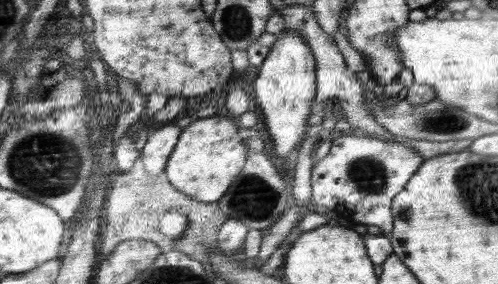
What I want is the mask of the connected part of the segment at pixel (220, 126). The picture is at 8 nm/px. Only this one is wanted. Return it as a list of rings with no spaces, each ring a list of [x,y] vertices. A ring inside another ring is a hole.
[[[221,112],[207,118],[193,117],[183,127],[182,137],[167,162],[165,174],[179,192],[202,203],[217,203],[247,160],[247,146],[237,136],[239,126],[221,118]]]

